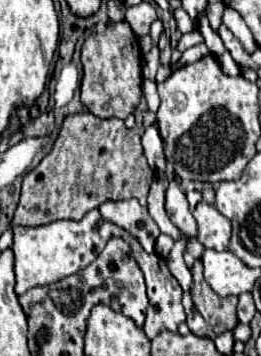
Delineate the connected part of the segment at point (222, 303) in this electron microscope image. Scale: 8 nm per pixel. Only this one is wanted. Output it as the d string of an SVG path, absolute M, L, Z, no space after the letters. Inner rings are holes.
M196 260L192 266L192 302L196 306L196 310L202 314L202 318L208 322L208 326L214 330L214 334L226 332L226 330L234 330L234 326L238 324L236 318L236 304L238 298L236 296L228 296L222 298L218 296L210 284L206 284L204 276L202 276L202 262Z

